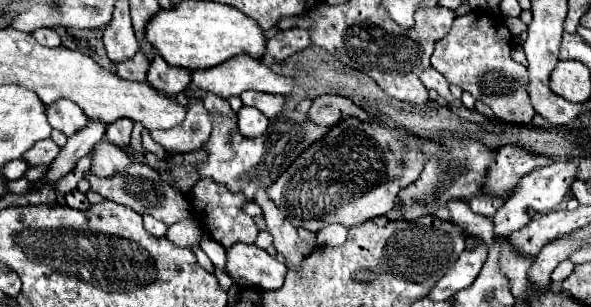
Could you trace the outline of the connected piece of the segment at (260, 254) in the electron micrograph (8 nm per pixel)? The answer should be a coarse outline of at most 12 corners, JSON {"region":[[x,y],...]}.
{"region":[[256,244],[226,248],[232,282],[278,290],[286,266]]}

